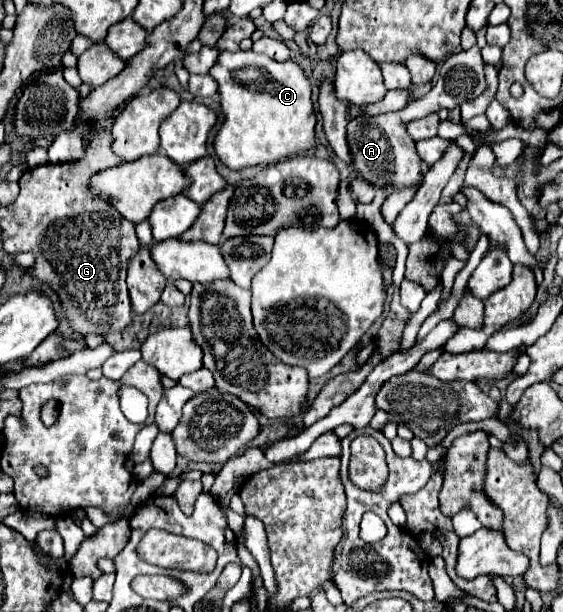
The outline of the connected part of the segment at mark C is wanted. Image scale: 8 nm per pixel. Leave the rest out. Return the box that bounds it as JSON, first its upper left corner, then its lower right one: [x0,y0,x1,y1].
[209,51,315,169]

